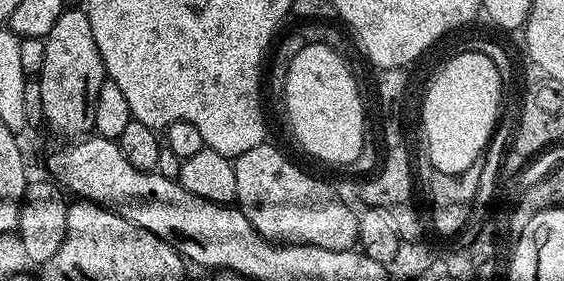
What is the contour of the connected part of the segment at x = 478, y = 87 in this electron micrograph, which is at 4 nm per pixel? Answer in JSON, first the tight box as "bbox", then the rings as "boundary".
{"bbox":[421,52,505,174],"boundary":[[[479,52],[457,54],[447,59],[438,69],[440,80],[435,80],[436,89],[427,103],[427,116],[421,120],[423,136],[427,139],[427,156],[434,171],[445,174],[461,174],[473,164],[473,160],[484,155],[491,141],[492,133],[499,123],[499,109],[504,99],[505,81],[499,76],[497,66]]]}

